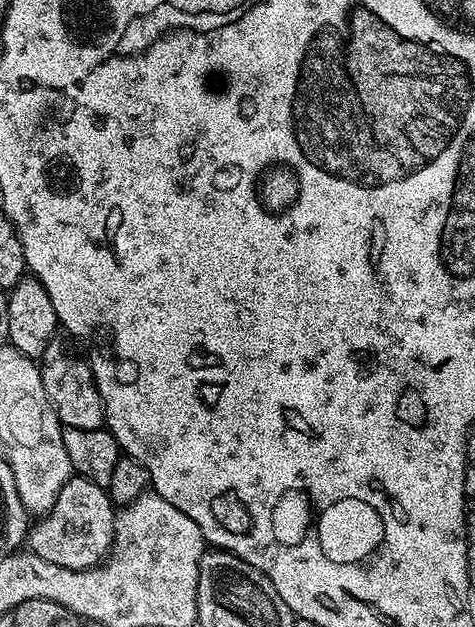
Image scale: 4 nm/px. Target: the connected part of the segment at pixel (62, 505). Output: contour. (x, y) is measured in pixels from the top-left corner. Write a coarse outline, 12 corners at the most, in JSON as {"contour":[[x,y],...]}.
{"contour":[[68,479],[31,524],[27,550],[85,571],[114,546],[105,488]]}

